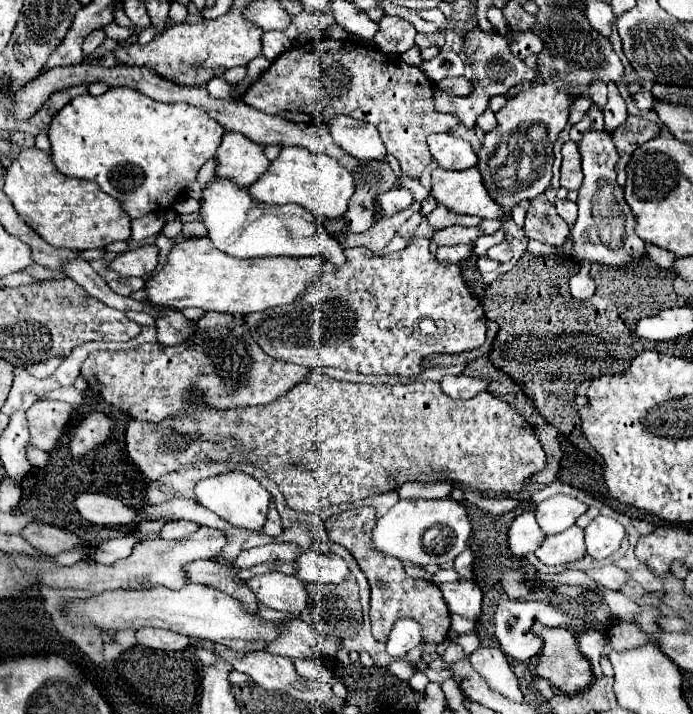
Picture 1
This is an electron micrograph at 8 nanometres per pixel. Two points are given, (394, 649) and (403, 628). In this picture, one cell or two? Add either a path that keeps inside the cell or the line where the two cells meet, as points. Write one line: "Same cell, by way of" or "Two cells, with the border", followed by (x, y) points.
Same cell, by way of (401, 639)

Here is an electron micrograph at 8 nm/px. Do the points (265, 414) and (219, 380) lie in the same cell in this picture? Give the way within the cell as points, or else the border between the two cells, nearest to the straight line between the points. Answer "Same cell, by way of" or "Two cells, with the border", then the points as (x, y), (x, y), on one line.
Two cells, with the border (202, 402), (207, 404), (207, 406), (218, 409), (269, 405), (306, 378)

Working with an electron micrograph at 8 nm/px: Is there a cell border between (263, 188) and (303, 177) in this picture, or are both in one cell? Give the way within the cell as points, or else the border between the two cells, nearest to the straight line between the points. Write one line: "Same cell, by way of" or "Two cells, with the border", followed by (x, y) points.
Same cell, by way of (267, 185)

